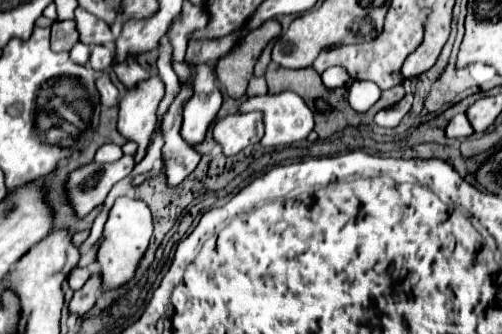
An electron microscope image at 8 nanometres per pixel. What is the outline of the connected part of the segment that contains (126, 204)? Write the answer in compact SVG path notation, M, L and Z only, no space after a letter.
M119 197L109 211L103 237L97 249L97 261L101 265L101 291L119 289L135 277L135 271L149 247L153 235L153 217L145 201L133 197Z

